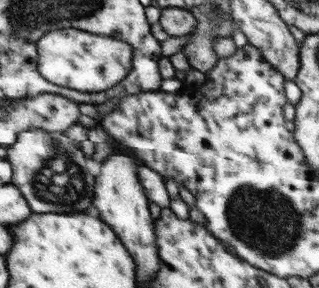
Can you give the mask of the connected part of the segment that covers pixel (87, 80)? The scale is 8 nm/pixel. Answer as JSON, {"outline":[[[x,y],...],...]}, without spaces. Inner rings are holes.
{"outline":[[[76,28],[49,32],[41,38],[39,52],[41,75],[55,85],[79,92],[101,92],[111,89],[119,81],[123,81],[125,75],[131,71],[131,46],[127,42],[109,36],[97,36]]]}

